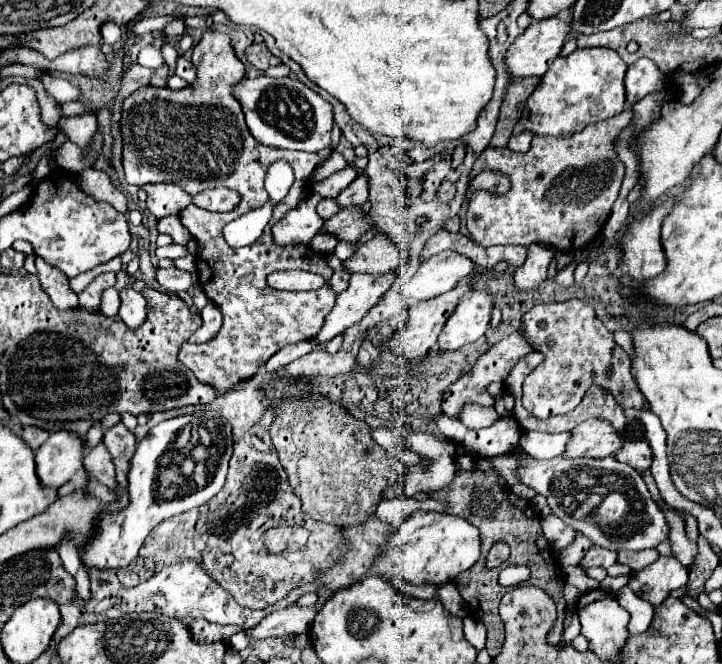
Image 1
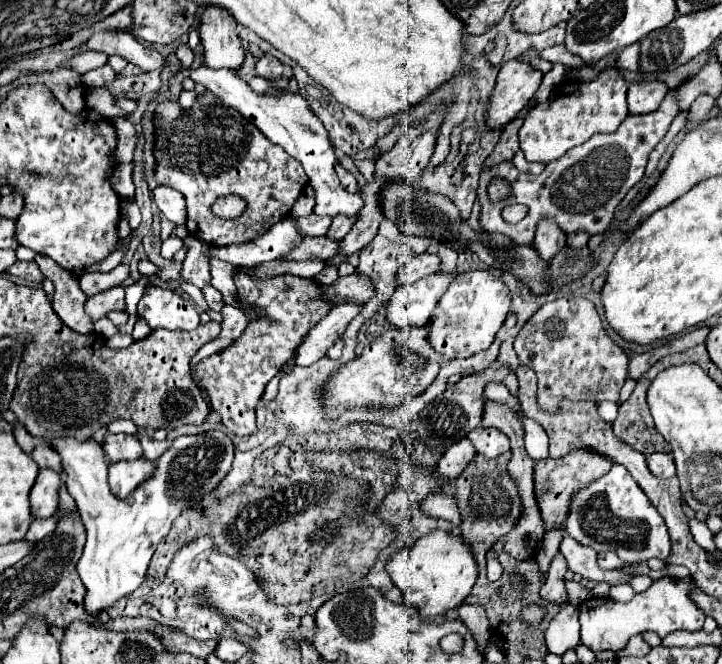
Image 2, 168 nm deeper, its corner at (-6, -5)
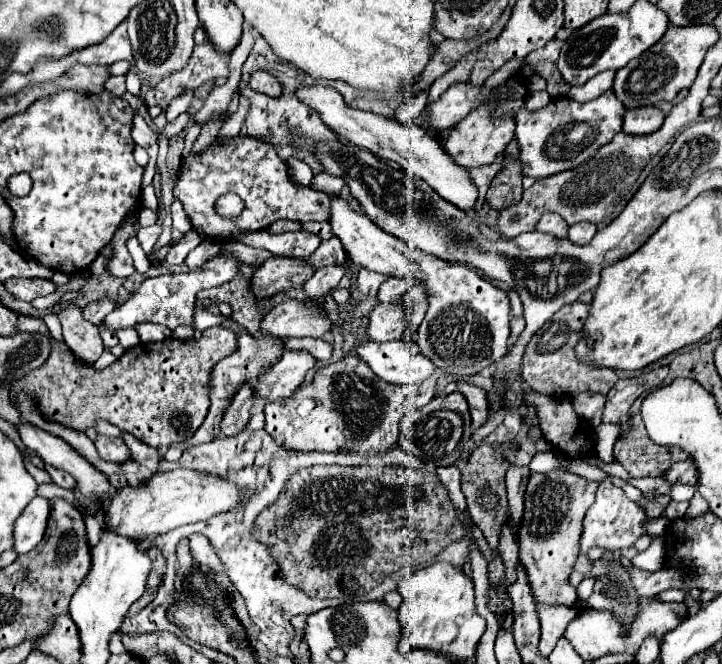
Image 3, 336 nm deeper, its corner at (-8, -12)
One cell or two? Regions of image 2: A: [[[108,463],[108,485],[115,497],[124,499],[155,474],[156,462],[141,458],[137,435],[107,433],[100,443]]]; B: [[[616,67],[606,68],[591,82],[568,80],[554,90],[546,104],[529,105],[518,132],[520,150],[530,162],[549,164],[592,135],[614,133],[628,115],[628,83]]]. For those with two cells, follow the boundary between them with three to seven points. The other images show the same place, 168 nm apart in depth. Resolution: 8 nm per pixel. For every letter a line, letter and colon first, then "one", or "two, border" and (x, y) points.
A: two, border (140, 458), (124, 459), (109, 462)
B: one

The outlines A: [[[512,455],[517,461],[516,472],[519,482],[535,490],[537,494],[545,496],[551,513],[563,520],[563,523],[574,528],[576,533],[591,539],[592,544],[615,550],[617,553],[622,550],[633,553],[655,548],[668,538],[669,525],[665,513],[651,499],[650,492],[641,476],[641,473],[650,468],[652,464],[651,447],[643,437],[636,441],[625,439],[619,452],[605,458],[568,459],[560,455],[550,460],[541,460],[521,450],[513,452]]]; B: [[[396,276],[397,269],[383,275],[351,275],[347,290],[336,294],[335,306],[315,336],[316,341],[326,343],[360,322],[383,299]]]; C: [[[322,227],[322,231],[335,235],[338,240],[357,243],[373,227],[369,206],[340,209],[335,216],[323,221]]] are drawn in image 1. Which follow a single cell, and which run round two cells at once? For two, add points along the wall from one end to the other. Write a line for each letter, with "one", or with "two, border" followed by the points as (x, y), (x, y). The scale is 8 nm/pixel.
A: two, border (614, 456), (617, 460), (634, 467), (640, 473)
B: one
C: one

